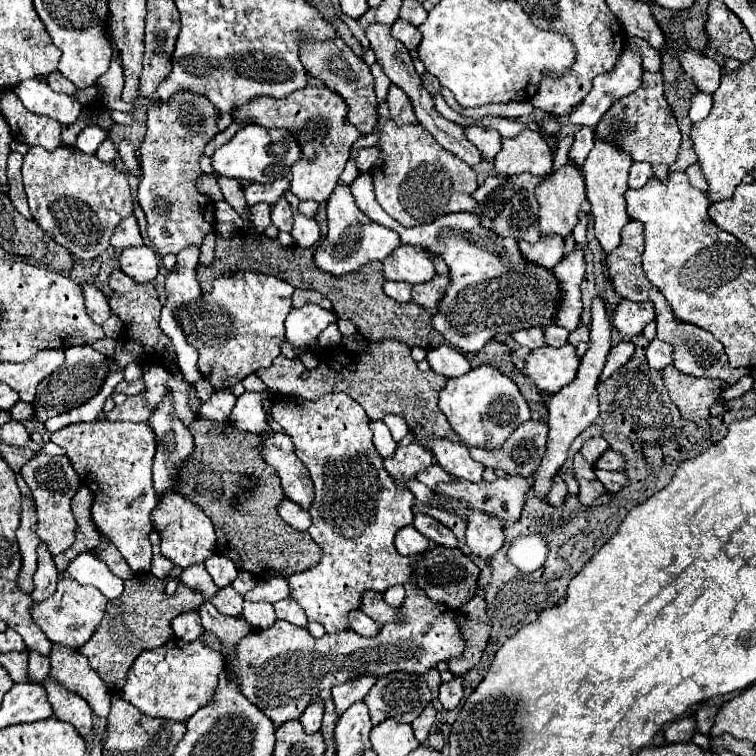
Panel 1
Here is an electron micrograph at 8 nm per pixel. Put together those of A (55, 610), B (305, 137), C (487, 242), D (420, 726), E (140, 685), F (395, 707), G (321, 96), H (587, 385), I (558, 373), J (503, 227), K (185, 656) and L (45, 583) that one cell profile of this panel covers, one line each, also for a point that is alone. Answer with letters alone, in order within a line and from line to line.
A
B G
C
D
E K
F
H
I
J
L

